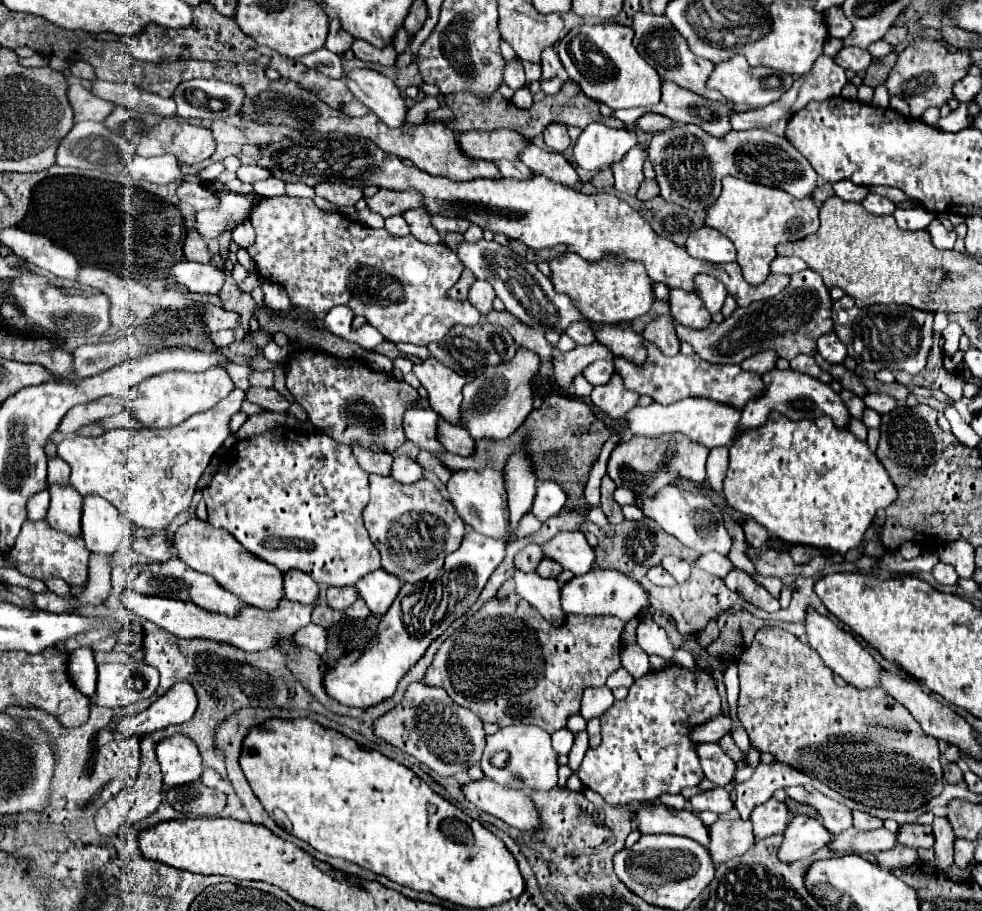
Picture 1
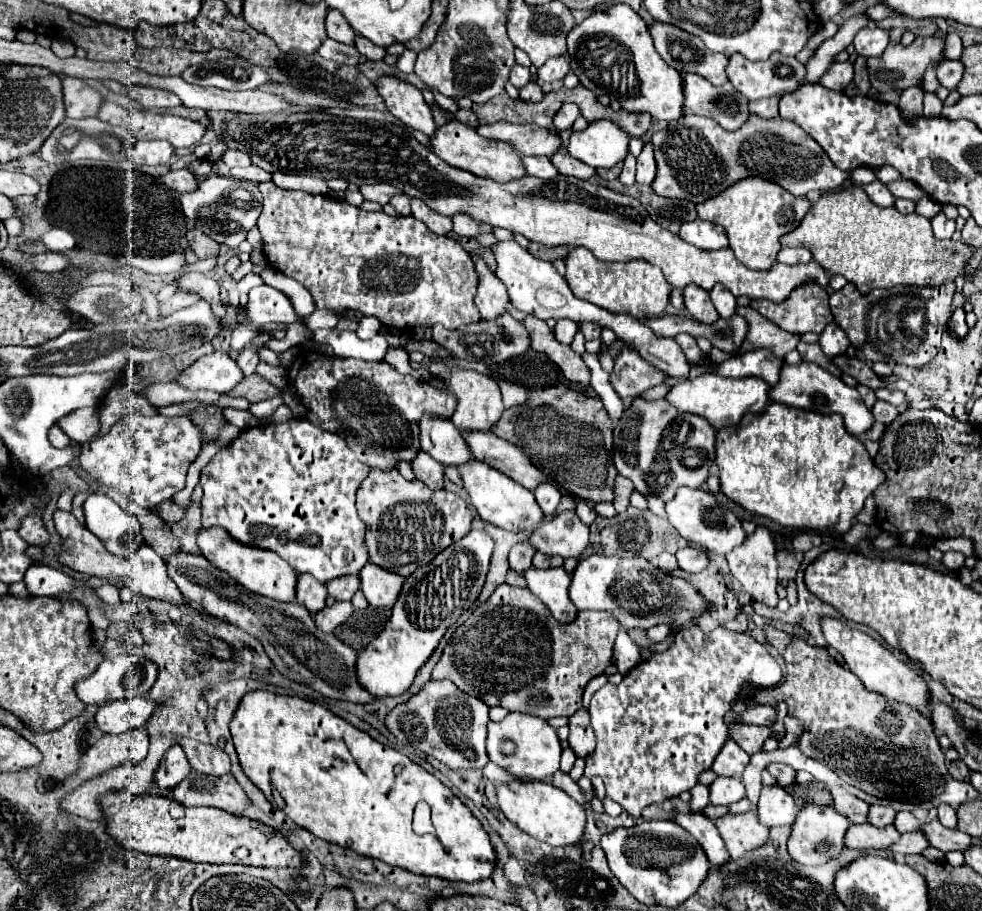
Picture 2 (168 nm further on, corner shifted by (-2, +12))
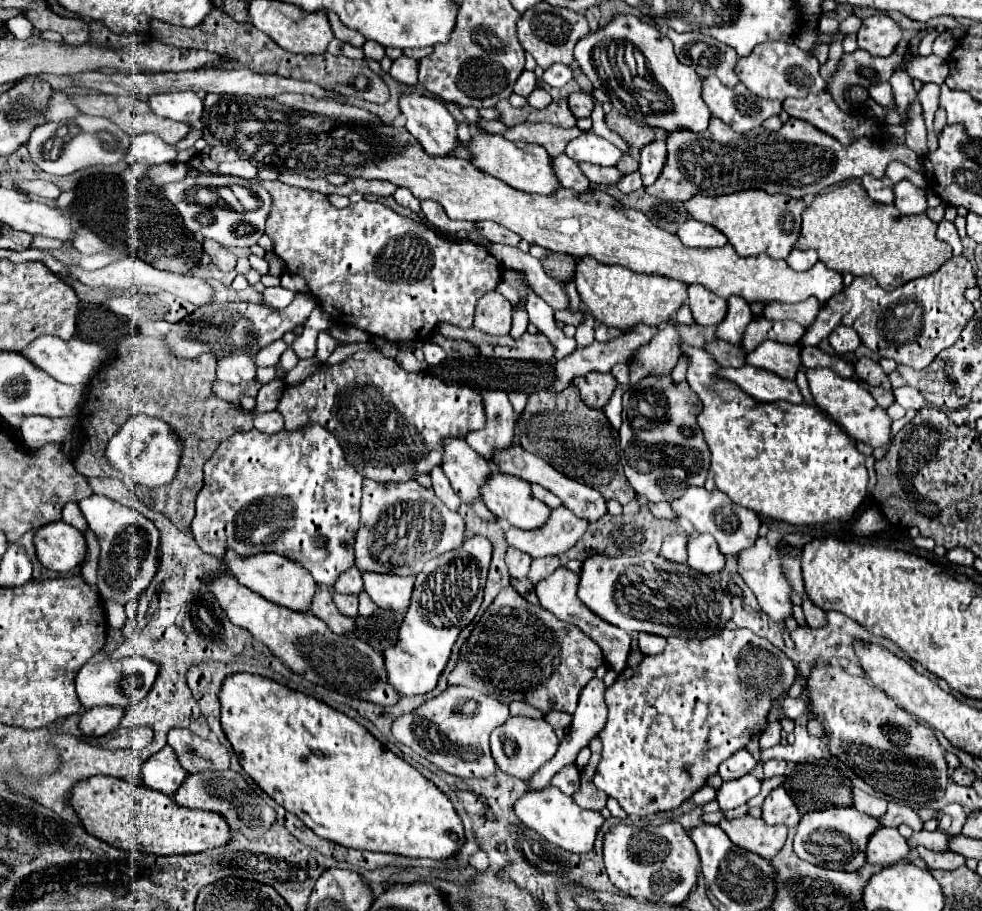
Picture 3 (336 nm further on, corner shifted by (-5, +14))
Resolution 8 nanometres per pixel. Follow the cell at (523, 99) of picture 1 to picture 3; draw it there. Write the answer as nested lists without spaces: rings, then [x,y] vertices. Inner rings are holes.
[[[536,87],[528,97],[528,105],[536,107],[536,109],[544,109],[546,105],[550,105],[550,101],[552,101],[552,97],[544,87]]]

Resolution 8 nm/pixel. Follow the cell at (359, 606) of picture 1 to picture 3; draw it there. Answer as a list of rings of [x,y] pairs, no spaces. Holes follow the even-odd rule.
[[[362,591],[362,593],[358,595],[358,599],[360,599],[360,611],[358,611],[358,615],[368,617],[368,615],[372,615],[372,613],[378,609],[378,607],[372,603],[372,599],[368,597],[366,591]]]

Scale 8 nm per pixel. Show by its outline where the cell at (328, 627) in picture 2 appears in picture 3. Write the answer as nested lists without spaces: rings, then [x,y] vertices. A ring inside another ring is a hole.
[[[334,593],[334,603],[338,611],[346,617],[356,617],[358,615],[358,597],[356,595],[340,595]]]

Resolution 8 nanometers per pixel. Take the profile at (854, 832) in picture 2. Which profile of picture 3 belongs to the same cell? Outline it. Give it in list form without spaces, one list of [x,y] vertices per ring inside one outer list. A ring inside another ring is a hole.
[[[880,827],[870,835],[870,841],[866,845],[866,861],[882,867],[904,861],[908,853],[910,847],[906,845],[906,839],[898,833],[898,829]]]

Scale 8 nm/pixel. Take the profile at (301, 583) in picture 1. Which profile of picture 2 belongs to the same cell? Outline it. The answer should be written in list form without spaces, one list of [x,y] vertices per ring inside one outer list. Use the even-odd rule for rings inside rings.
[[[299,575],[297,581],[297,603],[303,605],[311,615],[319,613],[325,607],[327,589],[317,579],[311,579],[311,575]]]

